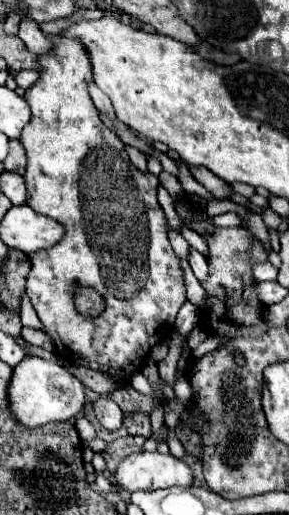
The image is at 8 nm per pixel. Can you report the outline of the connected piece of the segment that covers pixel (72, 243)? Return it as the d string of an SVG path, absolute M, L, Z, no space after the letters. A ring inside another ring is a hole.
M47 35L47 39L51 41L51 51L37 55L41 77L25 91L25 101L29 103L33 117L21 131L19 141L27 151L27 171L23 175L29 187L27 205L37 209L37 213L59 221L67 233L51 249L41 249L29 255L31 273L27 275L27 295L63 361L129 383L131 375L141 369L151 347L163 343L173 331L175 315L187 299L183 271L179 267L179 257L173 253L167 239L165 213L157 203L159 179L151 173L141 173L131 165L123 141L101 121L99 111L91 101L87 89L93 81L93 73L85 45L61 35ZM77 285L97 289L105 297L105 313L99 317L79 315L73 307L73 289Z

